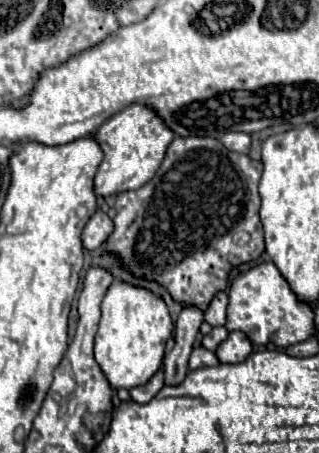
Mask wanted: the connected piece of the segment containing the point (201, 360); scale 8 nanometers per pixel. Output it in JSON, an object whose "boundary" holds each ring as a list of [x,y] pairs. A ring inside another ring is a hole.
{"boundary":[[[199,346],[199,348],[193,348],[191,352],[191,358],[189,358],[189,368],[191,370],[197,370],[197,368],[205,368],[205,366],[217,366],[219,360],[215,356],[215,352]]]}

